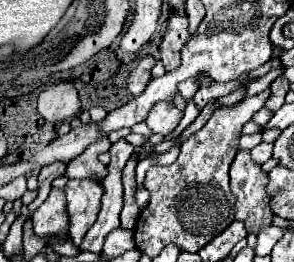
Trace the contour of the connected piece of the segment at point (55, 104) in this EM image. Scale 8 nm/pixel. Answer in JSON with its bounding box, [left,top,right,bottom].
[38,81,80,121]

